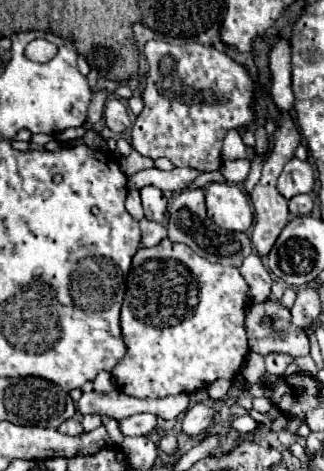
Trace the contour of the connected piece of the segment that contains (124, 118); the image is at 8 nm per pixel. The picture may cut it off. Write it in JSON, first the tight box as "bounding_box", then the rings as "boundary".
{"bounding_box":[104,98,130,132],"boundary":[[[110,98],[106,102],[106,110],[104,110],[104,118],[106,118],[106,126],[112,132],[124,132],[130,126],[130,116],[128,116],[128,108],[118,100],[118,98]]]}

